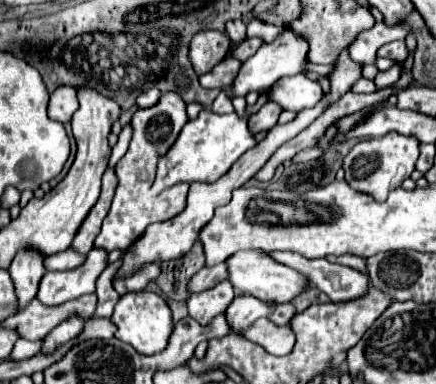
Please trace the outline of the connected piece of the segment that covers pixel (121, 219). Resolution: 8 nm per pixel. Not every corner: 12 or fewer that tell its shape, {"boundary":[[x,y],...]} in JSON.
{"boundary":[[177,93],[131,119],[119,187],[95,247],[127,249],[185,209],[189,183],[155,197],[159,157],[189,119]]}

